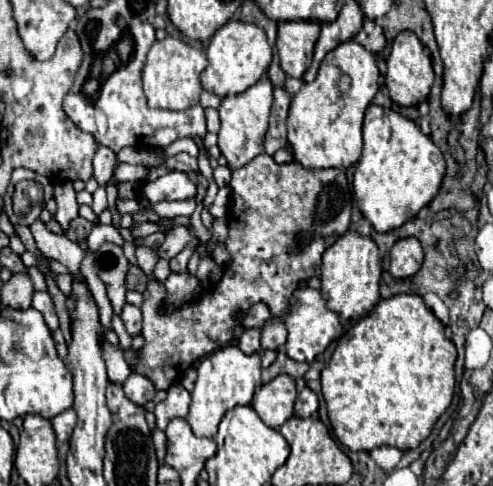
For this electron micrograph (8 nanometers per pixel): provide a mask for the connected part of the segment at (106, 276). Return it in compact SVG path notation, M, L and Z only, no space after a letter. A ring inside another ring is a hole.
M105 242L101 248L93 254L95 256L95 270L97 276L105 282L107 286L107 298L113 304L113 312L121 314L121 308L125 306L125 274L129 270L129 260L123 254L123 248Z

